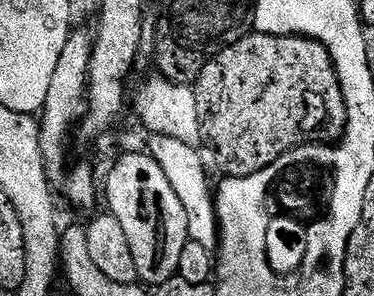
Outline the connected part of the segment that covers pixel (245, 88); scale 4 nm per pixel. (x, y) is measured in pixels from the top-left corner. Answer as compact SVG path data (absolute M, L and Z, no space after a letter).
M303 35L246 36L241 41L229 45L225 50L218 51L212 59L208 59L205 69L201 69L193 86L197 97L197 117L201 121L202 138L211 146L211 151L215 154L220 169L224 171L222 174L232 179L244 179L273 165L273 161L277 161L277 157L289 153L294 147L301 147L308 143L334 144L343 138L343 131L347 127L347 106L331 54L325 49L325 45L321 45L315 39L307 39Z

